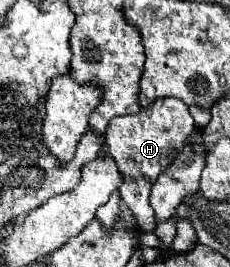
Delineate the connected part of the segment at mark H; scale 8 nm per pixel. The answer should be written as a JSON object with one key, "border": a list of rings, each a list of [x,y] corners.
{"border":[[[160,97],[150,107],[134,115],[114,117],[106,129],[104,139],[108,145],[108,155],[114,157],[124,179],[120,187],[122,201],[132,209],[136,227],[142,233],[152,233],[156,227],[156,219],[148,203],[150,189],[156,183],[158,175],[172,163],[170,159],[174,159],[176,153],[180,153],[192,131],[194,119],[188,113],[188,107],[174,97]]]}

